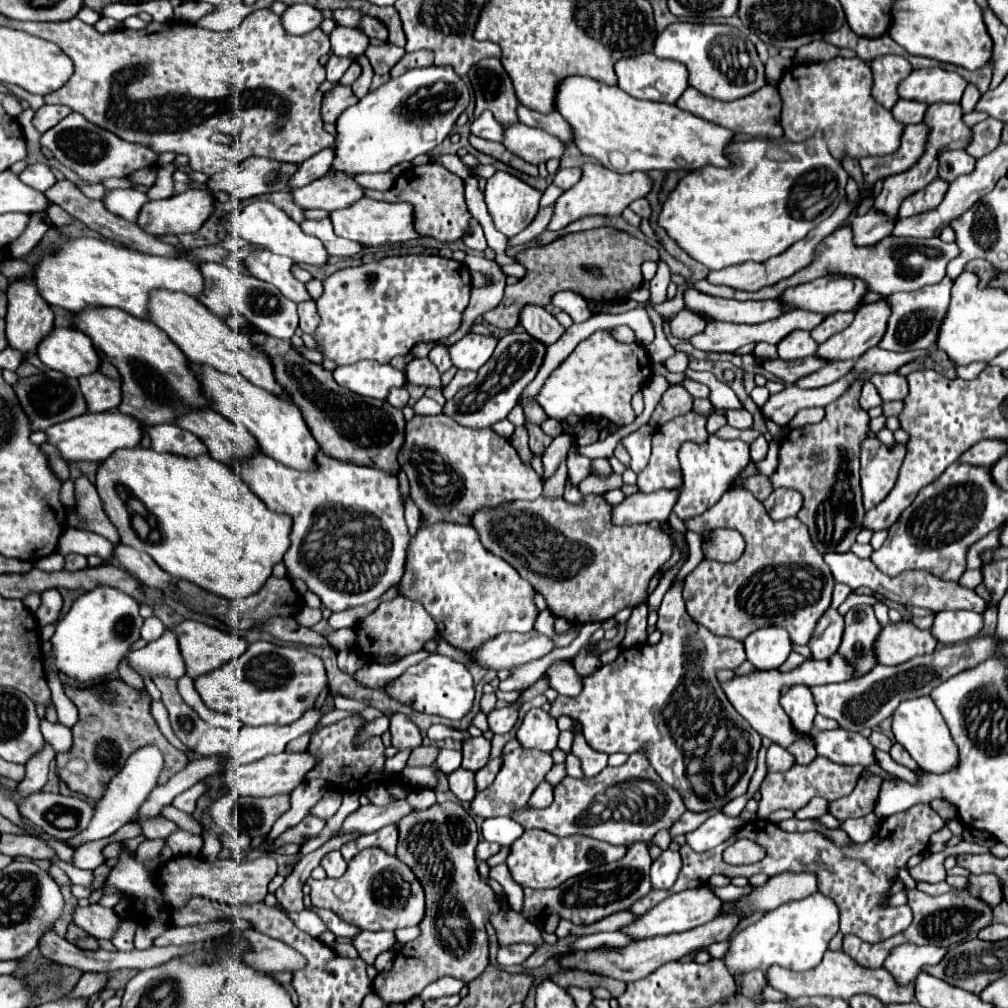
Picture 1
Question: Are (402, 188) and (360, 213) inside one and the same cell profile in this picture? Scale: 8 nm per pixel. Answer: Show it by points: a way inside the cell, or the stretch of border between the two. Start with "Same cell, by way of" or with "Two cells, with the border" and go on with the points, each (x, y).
Two cells, with the border (364, 197), (390, 203), (408, 202), (411, 204), (413, 206), (413, 228), (417, 231), (418, 237)

